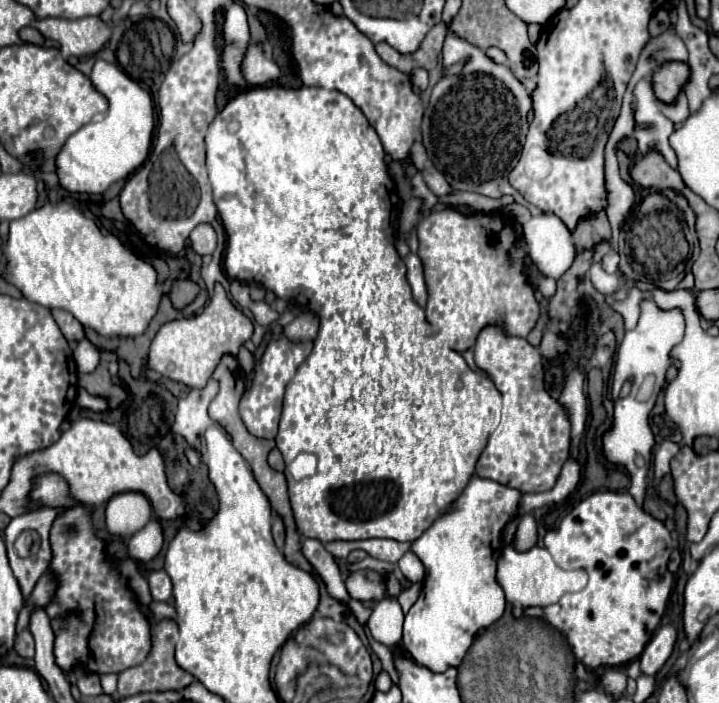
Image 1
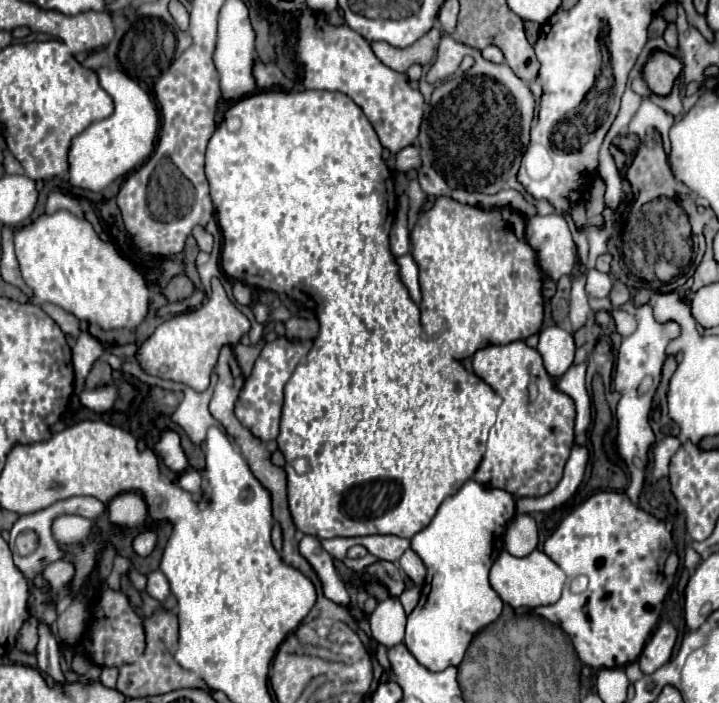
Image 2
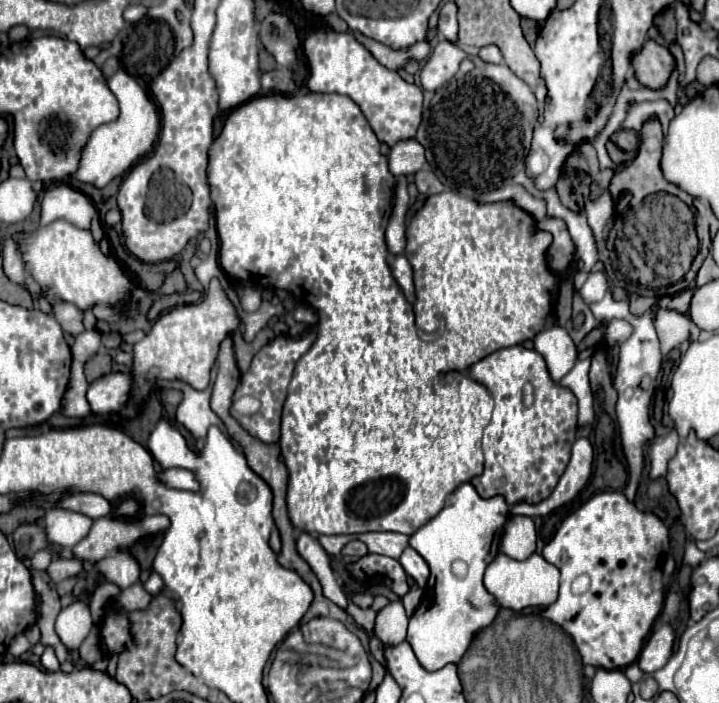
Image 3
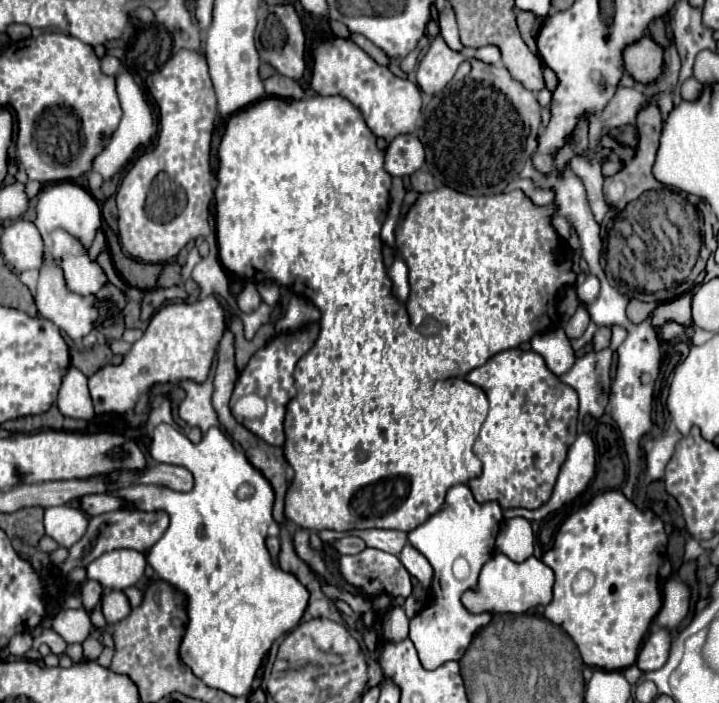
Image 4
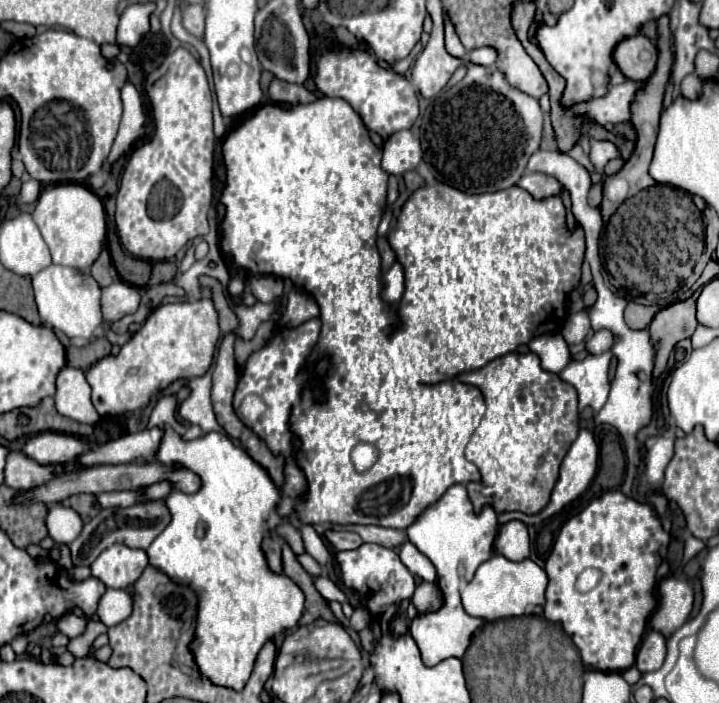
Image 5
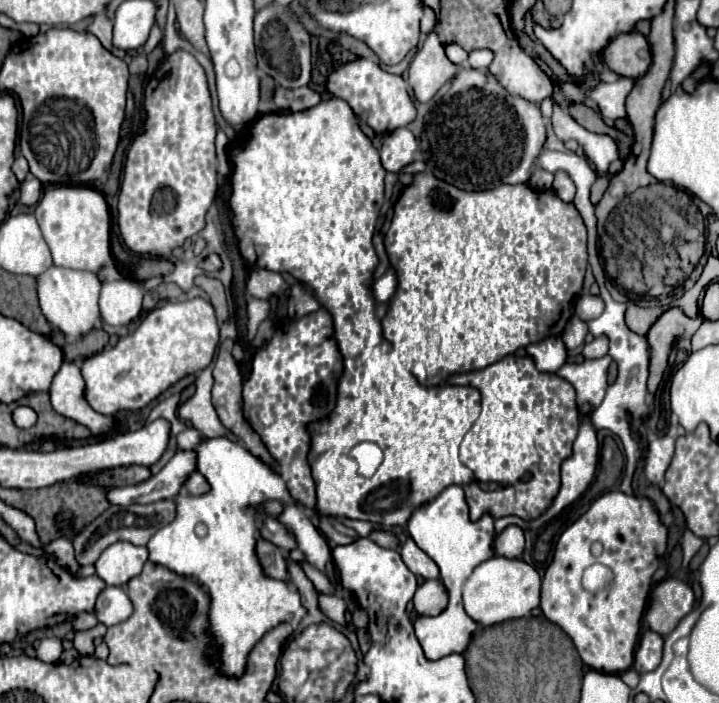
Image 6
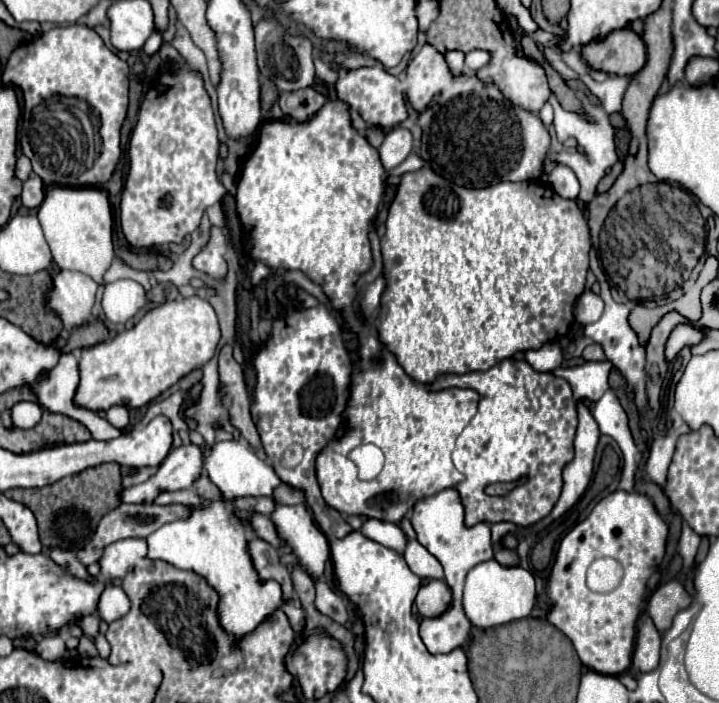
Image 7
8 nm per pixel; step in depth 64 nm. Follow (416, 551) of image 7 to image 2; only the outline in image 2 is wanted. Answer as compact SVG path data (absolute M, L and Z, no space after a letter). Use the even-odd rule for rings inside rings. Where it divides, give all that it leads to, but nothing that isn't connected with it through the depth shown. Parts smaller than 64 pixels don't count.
M406 550L400 558L400 568L406 572L406 576L414 582L414 584L422 584L424 582L424 576L426 576L426 568L422 564L422 560L418 558L416 552L412 550Z

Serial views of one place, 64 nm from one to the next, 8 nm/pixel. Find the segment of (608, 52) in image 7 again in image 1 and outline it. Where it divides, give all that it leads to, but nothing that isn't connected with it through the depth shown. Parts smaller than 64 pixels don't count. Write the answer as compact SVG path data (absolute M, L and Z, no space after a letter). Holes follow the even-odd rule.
M670 62L664 64L656 74L654 74L654 92L656 98L664 104L674 104L682 88L690 80L690 68L688 64L682 62Z

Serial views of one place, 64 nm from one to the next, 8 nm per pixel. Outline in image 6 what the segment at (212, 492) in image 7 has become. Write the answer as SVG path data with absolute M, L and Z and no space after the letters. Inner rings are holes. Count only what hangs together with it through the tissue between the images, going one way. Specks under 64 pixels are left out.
M192 472L192 474L188 476L184 488L186 488L188 494L192 494L192 496L200 496L200 494L208 492L208 482L206 482L206 478L204 478L200 472Z

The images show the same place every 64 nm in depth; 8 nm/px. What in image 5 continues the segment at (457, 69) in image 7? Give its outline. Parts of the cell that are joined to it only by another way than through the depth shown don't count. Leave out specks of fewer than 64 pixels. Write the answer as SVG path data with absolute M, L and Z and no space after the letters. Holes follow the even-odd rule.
M444 14L444 30L446 30L446 50L448 50L452 56L456 56L456 58L466 58L466 56L464 56L466 50L464 50L460 38L458 38L458 34L456 34L456 30L454 30L454 24L452 24L452 20L450 20L448 14Z

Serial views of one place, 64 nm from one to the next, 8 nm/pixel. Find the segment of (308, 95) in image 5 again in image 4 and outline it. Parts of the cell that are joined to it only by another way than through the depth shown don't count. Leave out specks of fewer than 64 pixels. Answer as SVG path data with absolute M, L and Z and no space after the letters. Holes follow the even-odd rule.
M274 74L270 78L264 80L264 90L266 96L278 96L278 98L304 98L304 90L298 86L296 80L282 76L282 74Z

